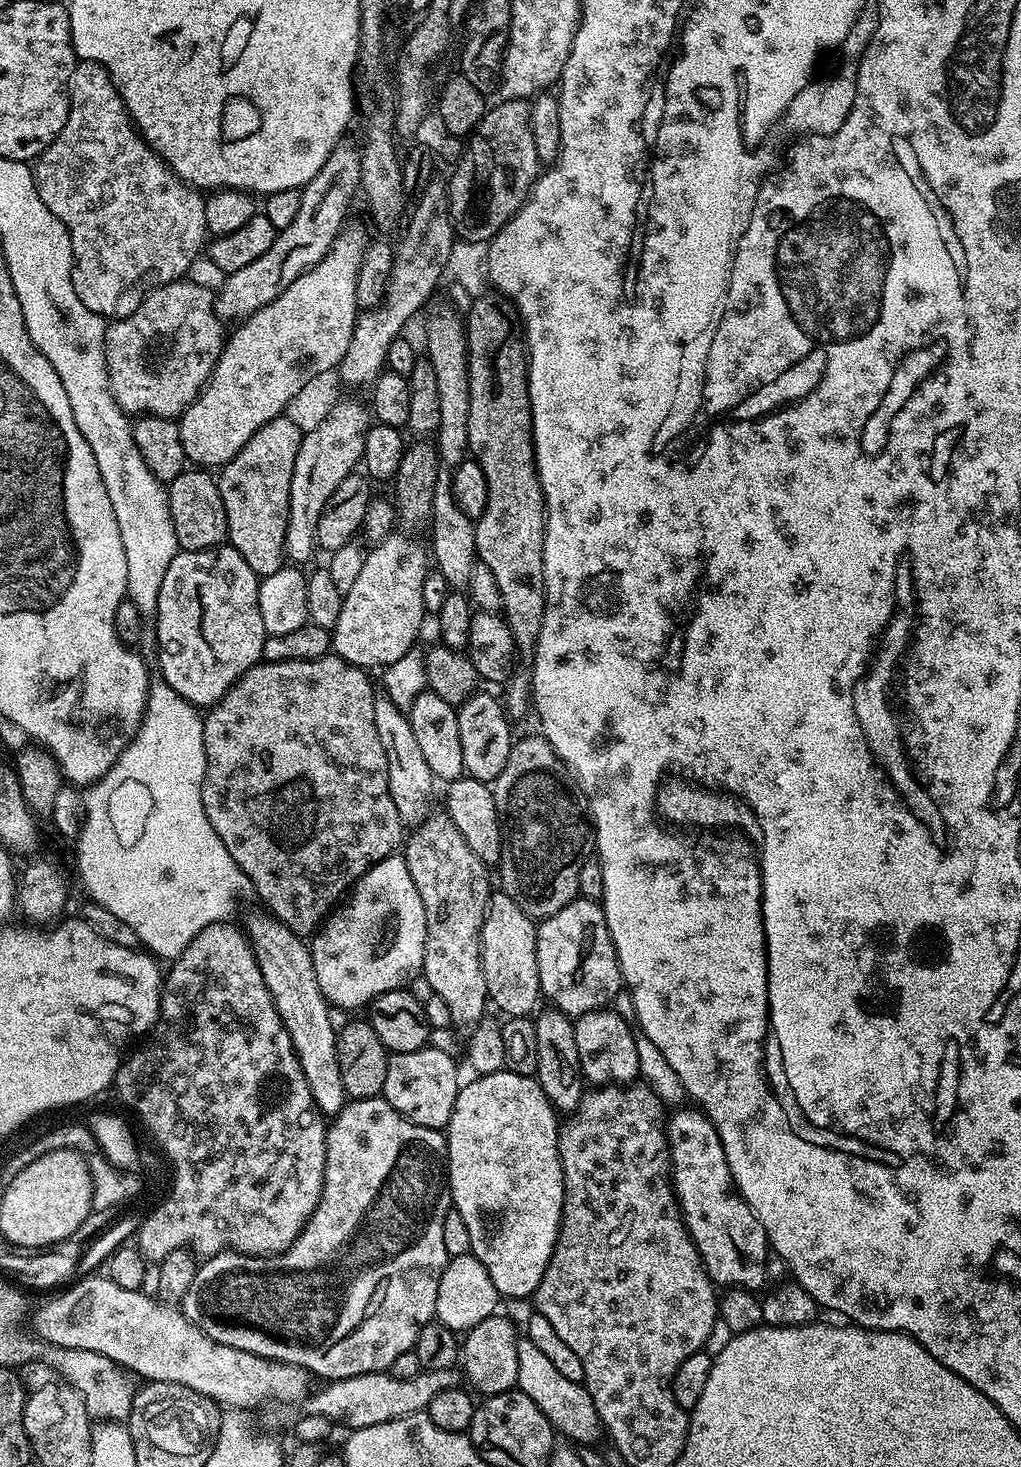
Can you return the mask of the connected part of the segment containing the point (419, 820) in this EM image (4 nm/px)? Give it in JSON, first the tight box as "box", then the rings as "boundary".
{"box":[375,696,436,826],"boundary":[[[386,696],[377,697],[375,702],[375,726],[382,748],[387,756],[387,774],[390,782],[391,798],[398,809],[399,818],[405,825],[420,826],[428,820],[434,798],[436,779],[415,740],[413,727],[407,715],[400,711]]]}

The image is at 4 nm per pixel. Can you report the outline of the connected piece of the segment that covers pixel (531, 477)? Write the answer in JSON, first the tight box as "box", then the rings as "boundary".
{"box":[466,294,544,661],"boundary":[[[484,294],[471,301],[472,309],[466,319],[466,335],[468,337],[468,381],[470,382],[470,422],[468,423],[468,450],[471,459],[482,466],[482,474],[486,474],[486,510],[482,510],[482,518],[475,521],[476,555],[486,566],[490,566],[494,578],[498,581],[498,590],[502,596],[502,615],[510,626],[510,634],[514,634],[514,642],[519,659],[531,661],[536,655],[538,634],[542,630],[544,617],[544,495],[540,479],[536,473],[536,444],[532,441],[532,411],[530,410],[530,394],[528,393],[528,354],[526,351],[526,333],[522,327],[520,313],[511,300],[499,294]]]}

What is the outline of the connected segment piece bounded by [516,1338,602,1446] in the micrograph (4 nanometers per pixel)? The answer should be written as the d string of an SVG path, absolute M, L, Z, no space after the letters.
M520 1338L517 1339L516 1345L518 1346L516 1382L519 1391L524 1392L526 1398L530 1398L530 1402L534 1402L534 1406L538 1406L538 1410L542 1410L542 1414L546 1414L546 1418L559 1435L561 1432L562 1435L577 1440L577 1442L572 1442L580 1446L595 1445L596 1439L602 1436L602 1425L594 1410L594 1402L588 1389L583 1384L570 1382L570 1378L563 1376L552 1365L550 1358L546 1358L546 1354L542 1354L542 1350L538 1350L538 1346L534 1346L534 1342Z

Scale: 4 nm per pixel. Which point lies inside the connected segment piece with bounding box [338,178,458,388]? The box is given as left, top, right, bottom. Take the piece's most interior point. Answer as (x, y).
(420, 259)

